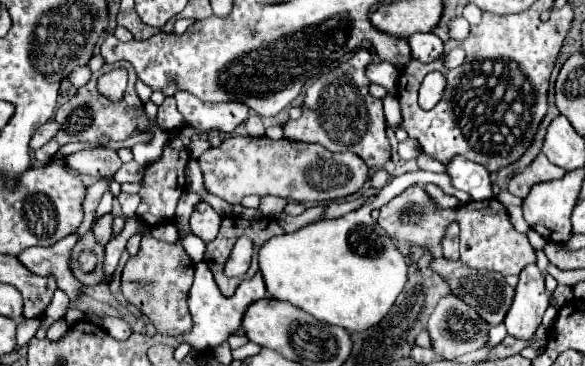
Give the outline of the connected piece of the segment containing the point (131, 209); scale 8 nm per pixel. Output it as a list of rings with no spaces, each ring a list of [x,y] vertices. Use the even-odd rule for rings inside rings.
[[[120,192],[118,202],[120,202],[122,212],[124,212],[124,216],[126,216],[126,218],[136,216],[136,208],[138,208],[138,194],[124,194],[124,192]]]

